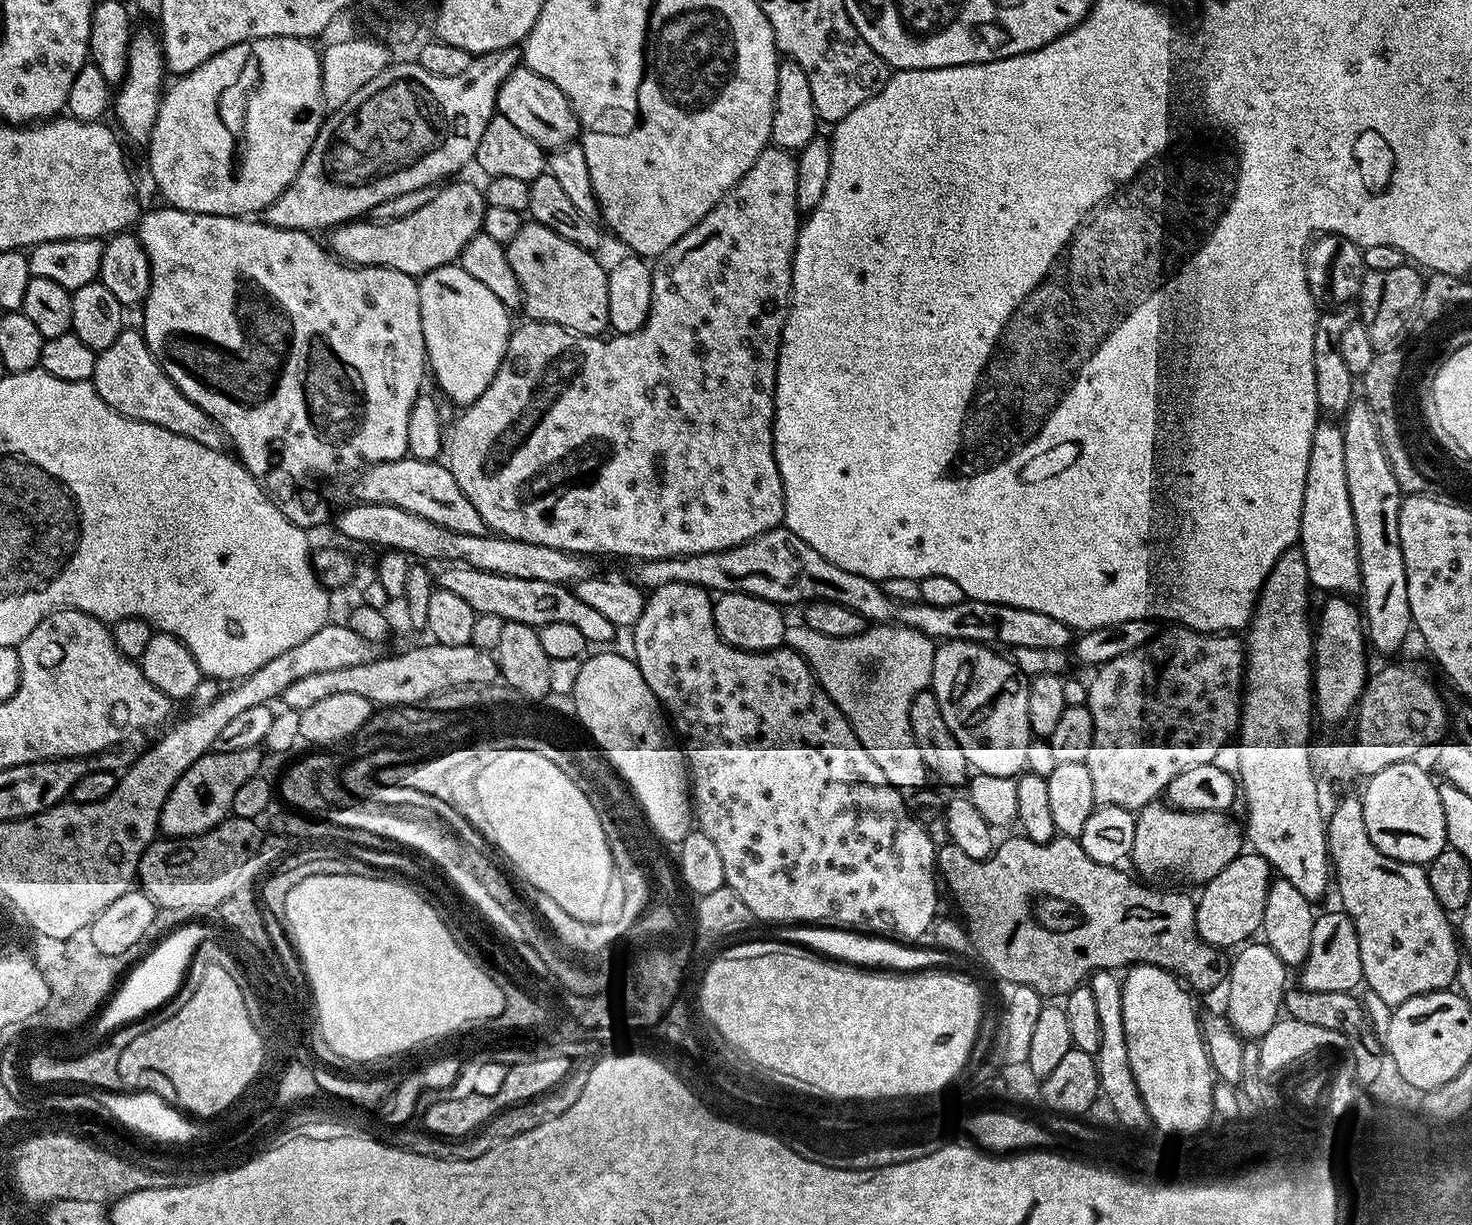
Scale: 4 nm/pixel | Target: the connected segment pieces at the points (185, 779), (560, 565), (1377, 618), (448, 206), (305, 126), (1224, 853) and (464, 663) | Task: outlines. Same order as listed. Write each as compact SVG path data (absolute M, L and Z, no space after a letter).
M247 748L233 752L211 751L207 756L198 758L182 778L170 790L166 802L160 811L159 831L168 838L187 838L200 836L216 824L229 819L234 794L251 776L257 775L260 769L260 748Z
M352 502L349 508L344 508L340 513L335 513L334 524L336 528L348 540L356 544L377 544L380 550L395 550L407 554L420 562L428 560L448 560L449 565L463 566L482 570L490 574L502 574L506 578L530 578L534 582L554 582L555 584L567 584L574 586L579 580L586 580L594 575L593 561L583 554L563 552L554 546L538 546L530 542L515 540L509 536L495 534L458 534L454 530L446 530L426 518L418 518L418 514L410 514L410 510L402 510L398 506L389 504L362 504Z
M1363 398L1353 399L1348 411L1343 413L1342 427L1344 429L1344 441L1346 442L1346 490L1350 490L1350 510L1354 510L1354 526L1358 530L1358 562L1360 563L1360 592L1364 596L1362 603L1362 619L1366 625L1366 640L1380 652L1396 652L1404 644L1404 639L1408 636L1408 631L1413 631L1414 625L1410 614L1410 598L1406 598L1406 562L1402 562L1402 542L1398 542L1398 510L1402 493L1398 482L1394 478L1394 470L1390 470L1390 462L1386 462L1386 450L1380 441L1378 426L1374 422L1374 414L1370 410L1367 400Z
M456 182L445 183L436 191L434 198L426 202L426 206L414 210L414 214L406 214L406 218L384 223L357 218L346 224L337 224L330 232L332 255L349 264L393 268L417 278L430 270L457 263L466 242L470 242L470 238L478 235L484 227L486 201L479 187L452 183Z
M293 36L247 40L214 54L167 85L146 149L152 180L171 207L248 218L263 213L294 182L326 119L321 53L310 45Z
M1167 802L1148 804L1136 813L1134 826L1134 846L1130 864L1133 864L1139 875L1144 876L1173 876L1176 880L1189 880L1192 884L1203 886L1215 876L1222 874L1230 862L1240 855L1246 844L1246 836L1238 825L1232 821L1233 817L1226 812L1187 812L1178 810Z
M427 643L420 644L417 648L408 648L397 656L384 656L381 660L380 657L373 658L370 662L362 662L358 666L341 666L339 670L326 670L322 674L298 678L298 682L290 682L290 686L286 686L282 697L283 707L293 708L300 713L306 710L306 706L315 706L317 702L322 702L334 694L359 694L374 706L423 705L438 693L450 691L452 688L496 684L500 668L492 652L483 652L472 643L462 646Z

